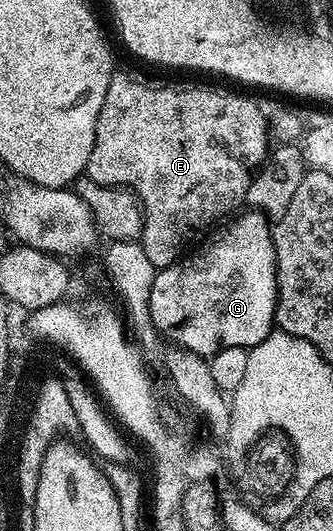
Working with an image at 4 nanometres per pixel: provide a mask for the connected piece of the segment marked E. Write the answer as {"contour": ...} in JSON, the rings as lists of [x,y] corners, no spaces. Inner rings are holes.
{"contour":[[[118,70],[107,85],[107,97],[103,97],[103,109],[99,109],[99,121],[95,125],[95,145],[85,166],[85,175],[91,181],[108,187],[123,187],[137,196],[143,208],[143,246],[154,269],[169,267],[182,258],[185,246],[196,237],[197,231],[212,225],[224,215],[232,216],[237,206],[245,203],[245,194],[251,185],[258,167],[265,162],[271,150],[270,120],[261,112],[261,107],[245,95],[224,91],[221,87],[200,87],[197,83],[148,83],[137,75],[128,75]]]}

